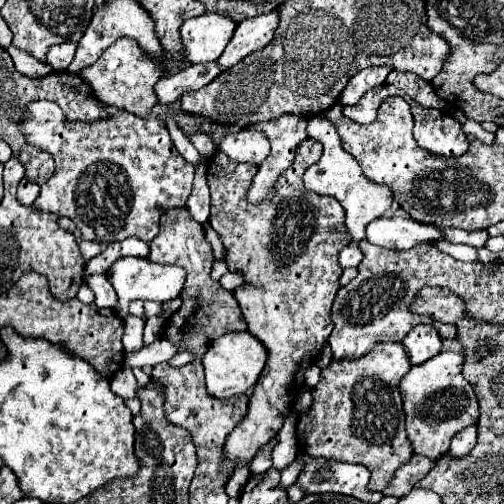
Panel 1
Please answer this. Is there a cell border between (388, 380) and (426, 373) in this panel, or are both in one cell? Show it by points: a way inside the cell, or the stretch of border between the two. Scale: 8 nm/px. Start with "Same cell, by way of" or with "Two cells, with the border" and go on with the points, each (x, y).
Two cells, with the border (413, 366), (408, 371), (408, 374), (402, 377), (399, 384), (405, 413), (405, 428), (408, 439), (413, 447), (413, 454)

